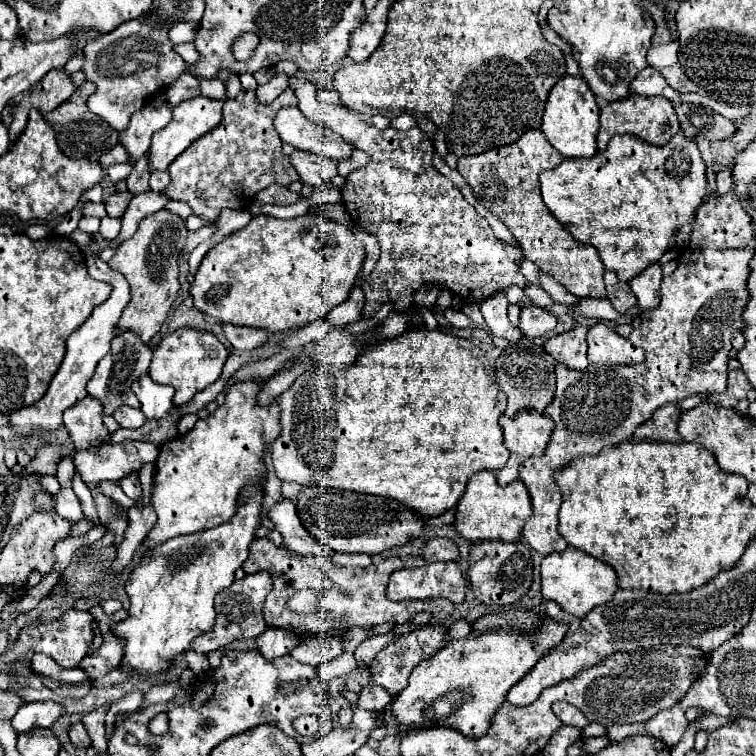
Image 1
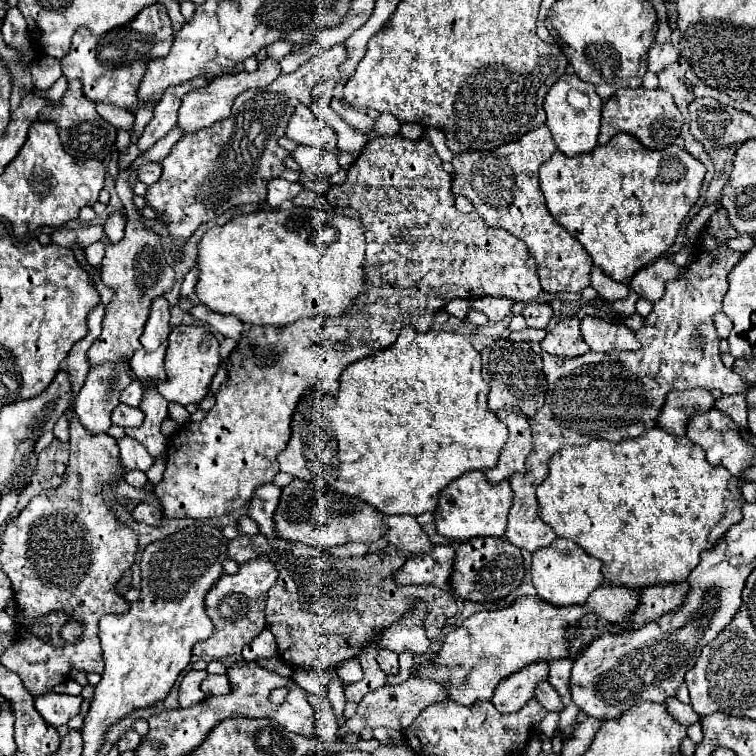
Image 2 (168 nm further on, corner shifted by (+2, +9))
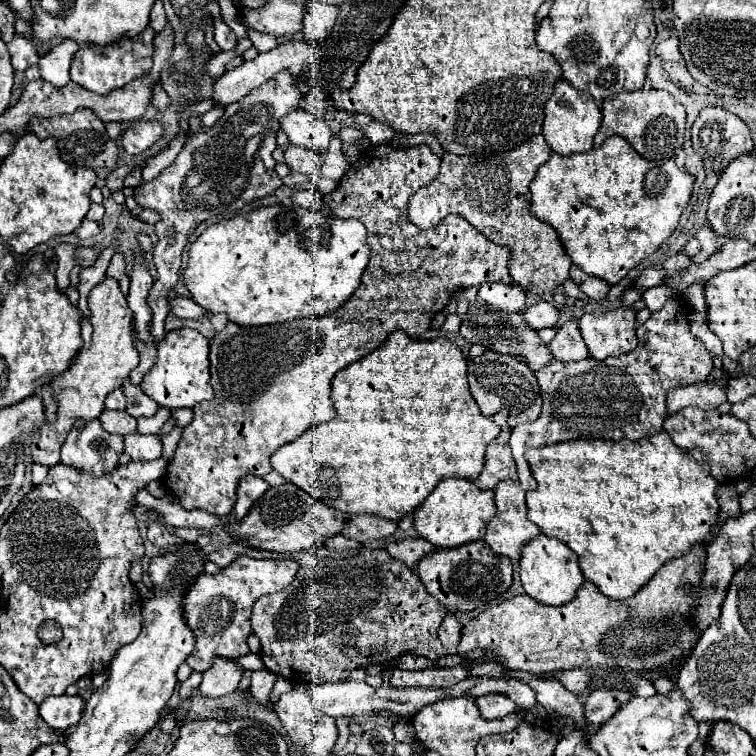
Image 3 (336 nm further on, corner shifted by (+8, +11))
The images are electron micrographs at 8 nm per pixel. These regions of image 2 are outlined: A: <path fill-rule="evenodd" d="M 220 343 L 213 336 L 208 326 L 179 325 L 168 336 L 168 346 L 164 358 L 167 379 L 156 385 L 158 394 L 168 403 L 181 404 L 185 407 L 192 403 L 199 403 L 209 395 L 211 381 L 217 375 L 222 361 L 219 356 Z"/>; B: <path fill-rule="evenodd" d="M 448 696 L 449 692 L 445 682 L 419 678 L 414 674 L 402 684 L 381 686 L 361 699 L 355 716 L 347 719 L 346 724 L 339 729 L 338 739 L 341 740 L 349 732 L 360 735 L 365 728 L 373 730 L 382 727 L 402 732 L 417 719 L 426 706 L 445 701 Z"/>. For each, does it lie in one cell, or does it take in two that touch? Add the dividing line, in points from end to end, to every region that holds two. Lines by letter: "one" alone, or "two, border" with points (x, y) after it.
A: one
B: one

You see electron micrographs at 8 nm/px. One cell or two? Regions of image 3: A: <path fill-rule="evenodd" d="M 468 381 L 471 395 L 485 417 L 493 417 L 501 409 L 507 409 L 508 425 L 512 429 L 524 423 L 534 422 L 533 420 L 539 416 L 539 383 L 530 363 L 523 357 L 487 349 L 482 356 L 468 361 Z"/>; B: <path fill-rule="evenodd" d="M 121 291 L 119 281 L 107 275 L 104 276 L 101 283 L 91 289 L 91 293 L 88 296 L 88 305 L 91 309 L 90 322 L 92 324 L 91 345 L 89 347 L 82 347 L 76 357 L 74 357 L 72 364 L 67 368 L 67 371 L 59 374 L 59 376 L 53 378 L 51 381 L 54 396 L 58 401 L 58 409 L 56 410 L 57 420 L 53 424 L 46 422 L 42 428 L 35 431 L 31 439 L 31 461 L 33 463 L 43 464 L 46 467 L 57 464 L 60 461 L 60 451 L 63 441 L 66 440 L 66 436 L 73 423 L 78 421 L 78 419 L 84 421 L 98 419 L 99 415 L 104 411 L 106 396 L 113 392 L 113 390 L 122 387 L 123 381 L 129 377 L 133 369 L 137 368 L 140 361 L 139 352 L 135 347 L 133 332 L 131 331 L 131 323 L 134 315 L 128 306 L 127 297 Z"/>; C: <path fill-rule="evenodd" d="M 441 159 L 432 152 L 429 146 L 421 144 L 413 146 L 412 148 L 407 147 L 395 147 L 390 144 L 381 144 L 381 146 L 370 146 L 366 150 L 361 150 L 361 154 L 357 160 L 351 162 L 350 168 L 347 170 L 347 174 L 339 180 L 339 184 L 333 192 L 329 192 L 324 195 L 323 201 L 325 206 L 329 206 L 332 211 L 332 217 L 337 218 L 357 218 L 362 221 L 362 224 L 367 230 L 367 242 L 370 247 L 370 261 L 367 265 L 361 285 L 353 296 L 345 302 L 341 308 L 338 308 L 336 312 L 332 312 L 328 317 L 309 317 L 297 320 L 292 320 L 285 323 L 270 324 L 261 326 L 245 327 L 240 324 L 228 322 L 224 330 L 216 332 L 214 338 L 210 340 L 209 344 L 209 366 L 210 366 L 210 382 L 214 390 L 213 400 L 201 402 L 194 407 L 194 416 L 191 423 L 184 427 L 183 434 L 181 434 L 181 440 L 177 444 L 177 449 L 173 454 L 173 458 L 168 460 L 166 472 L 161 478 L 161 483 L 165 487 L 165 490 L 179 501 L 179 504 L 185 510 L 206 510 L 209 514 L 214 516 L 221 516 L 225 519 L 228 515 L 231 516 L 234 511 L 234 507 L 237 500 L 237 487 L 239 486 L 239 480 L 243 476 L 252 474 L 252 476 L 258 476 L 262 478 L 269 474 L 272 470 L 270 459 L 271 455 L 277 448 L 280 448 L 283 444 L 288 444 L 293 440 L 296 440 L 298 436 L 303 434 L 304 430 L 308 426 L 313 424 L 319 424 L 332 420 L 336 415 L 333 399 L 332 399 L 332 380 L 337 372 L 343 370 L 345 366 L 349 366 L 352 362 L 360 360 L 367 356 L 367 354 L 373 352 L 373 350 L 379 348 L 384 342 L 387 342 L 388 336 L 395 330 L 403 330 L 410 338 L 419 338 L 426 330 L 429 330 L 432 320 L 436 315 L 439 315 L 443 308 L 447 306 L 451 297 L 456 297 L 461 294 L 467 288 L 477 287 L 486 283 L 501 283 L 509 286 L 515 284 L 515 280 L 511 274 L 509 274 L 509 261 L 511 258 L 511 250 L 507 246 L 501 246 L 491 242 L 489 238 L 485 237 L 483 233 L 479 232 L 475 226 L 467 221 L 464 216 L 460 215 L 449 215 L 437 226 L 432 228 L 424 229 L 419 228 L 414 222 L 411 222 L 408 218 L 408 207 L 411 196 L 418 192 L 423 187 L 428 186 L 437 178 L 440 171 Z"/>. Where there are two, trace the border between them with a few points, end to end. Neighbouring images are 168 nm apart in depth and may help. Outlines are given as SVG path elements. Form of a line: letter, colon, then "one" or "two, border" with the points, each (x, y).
A: one
B: one
C: one

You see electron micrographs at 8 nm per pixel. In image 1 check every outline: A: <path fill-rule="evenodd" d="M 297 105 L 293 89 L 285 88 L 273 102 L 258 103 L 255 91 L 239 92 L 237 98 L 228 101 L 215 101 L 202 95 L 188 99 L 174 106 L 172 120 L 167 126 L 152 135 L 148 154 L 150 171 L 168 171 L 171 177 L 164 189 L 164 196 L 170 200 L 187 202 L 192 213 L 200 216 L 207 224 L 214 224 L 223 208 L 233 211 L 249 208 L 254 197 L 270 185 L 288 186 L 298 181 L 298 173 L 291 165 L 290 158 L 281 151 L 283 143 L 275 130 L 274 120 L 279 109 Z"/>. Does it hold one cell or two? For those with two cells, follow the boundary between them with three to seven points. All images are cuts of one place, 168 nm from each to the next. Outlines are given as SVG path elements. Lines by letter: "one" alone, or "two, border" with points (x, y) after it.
A: two, border (224, 102), (221, 107), (221, 120), (218, 124), (196, 138), (167, 167), (168, 170)

